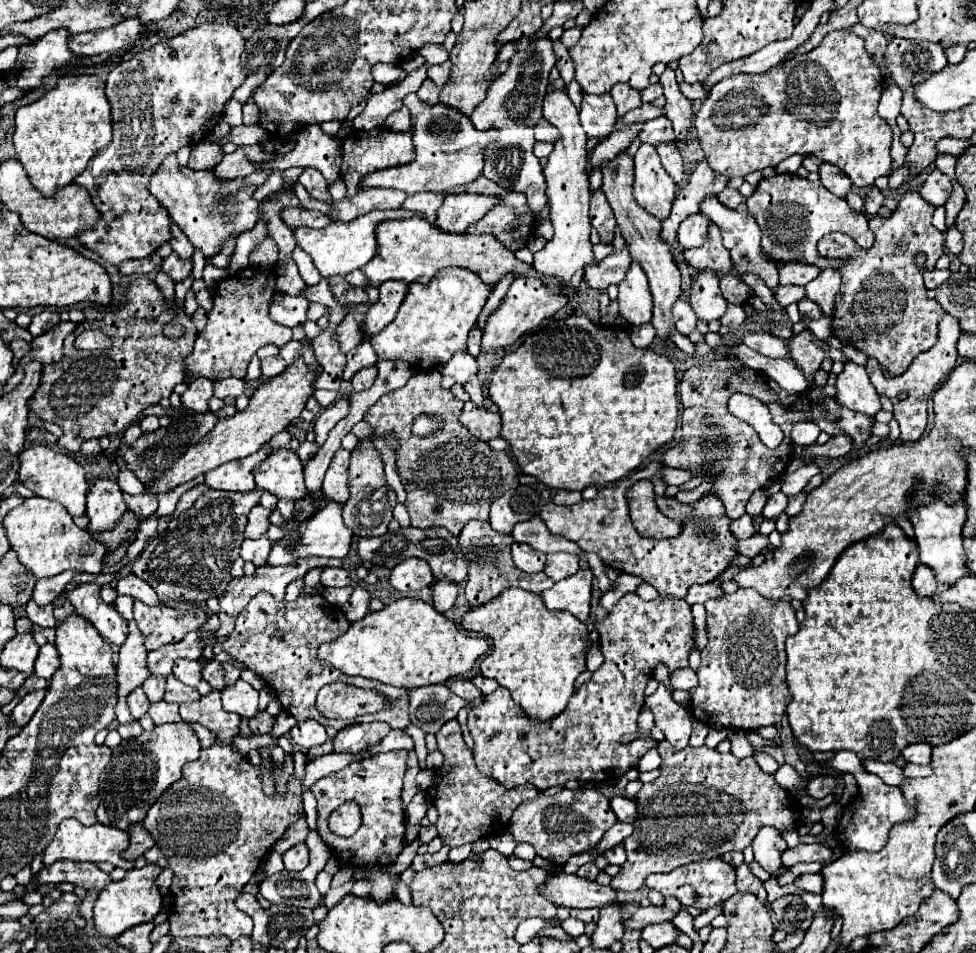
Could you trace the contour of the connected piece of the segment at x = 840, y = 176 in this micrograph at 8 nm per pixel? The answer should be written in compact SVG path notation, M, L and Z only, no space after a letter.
M820 163L820 167L818 167L818 175L820 175L820 183L828 189L828 191L832 191L832 193L836 193L838 197L846 197L846 193L850 191L850 179L846 177L846 173L842 173L838 167L834 167L834 165L830 165L830 163Z

